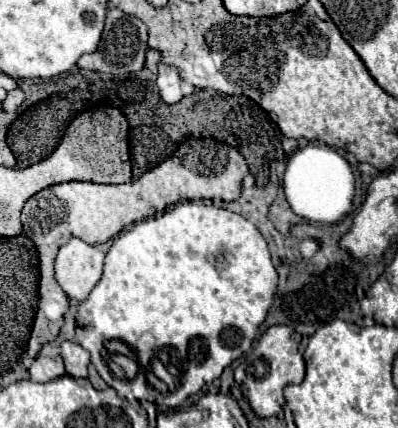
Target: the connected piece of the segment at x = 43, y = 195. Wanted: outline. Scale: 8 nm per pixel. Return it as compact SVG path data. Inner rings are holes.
M195 138L195 148L189 142L183 142L179 150L159 164L157 168L145 172L139 180L129 184L95 184L95 182L63 182L49 186L33 194L23 208L21 222L23 234L27 234L37 250L41 260L41 280L39 280L39 310L33 322L29 338L29 354L37 354L43 344L57 338L59 328L63 326L63 314L69 308L69 298L55 280L53 264L61 244L69 242L73 236L79 236L87 244L101 244L117 236L125 226L139 222L147 216L153 216L159 208L195 198L223 200L233 202L241 194L241 182L249 174L245 158L231 146L213 140L213 138Z

